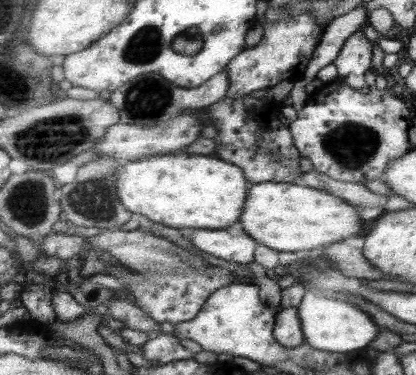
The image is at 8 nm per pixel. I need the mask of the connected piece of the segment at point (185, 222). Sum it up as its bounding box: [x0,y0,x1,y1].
[117,153,248,229]

